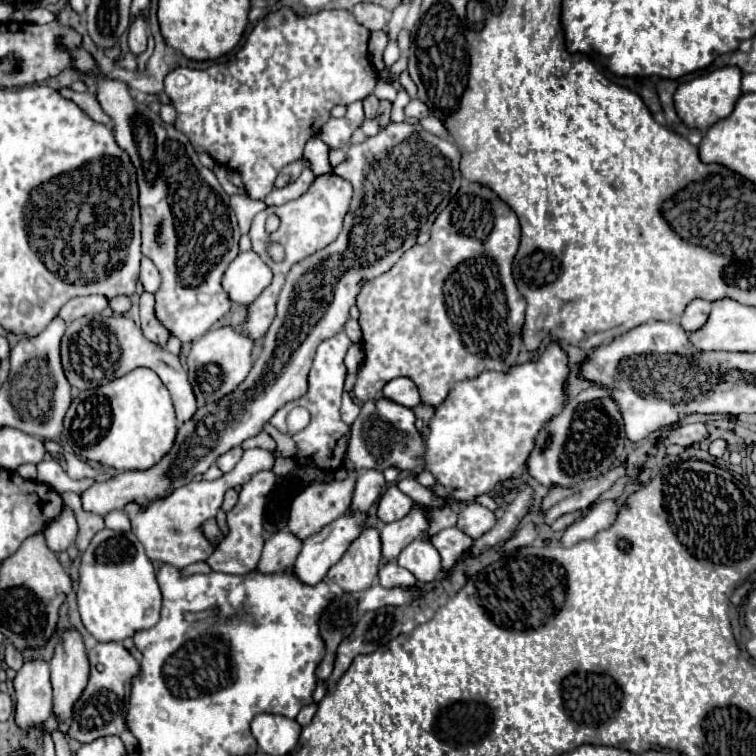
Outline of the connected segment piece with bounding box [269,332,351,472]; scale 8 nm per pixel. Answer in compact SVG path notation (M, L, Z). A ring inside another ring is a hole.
M337 332L335 336L323 340L317 348L313 368L309 372L307 392L301 398L281 406L269 420L271 426L275 426L279 432L285 434L287 432L287 412L295 406L303 406L303 408L309 410L311 422L307 424L307 428L303 428L301 432L297 432L293 436L293 440L297 444L297 454L293 456L293 460L295 460L297 466L317 466L319 470L335 472L345 462L345 452L347 452L347 442L349 442L349 436L351 436L351 426L341 420L339 406L341 406L341 396L343 396L343 384L345 384L345 378L347 378L347 368L343 364L343 358L345 358L349 346L351 346L351 340L345 336L345 332Z

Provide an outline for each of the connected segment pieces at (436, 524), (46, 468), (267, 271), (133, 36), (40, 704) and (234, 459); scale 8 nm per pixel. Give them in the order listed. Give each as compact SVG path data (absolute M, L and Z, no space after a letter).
M451 508L435 510L431 514L431 528L425 532L425 536L429 538L431 532L439 532L439 528L449 528L449 526L455 526L455 524L457 524L457 514Z
M43 460L37 464L37 480L47 484L49 488L57 490L57 492L65 492L71 490L75 494L83 494L91 484L93 478L83 478L83 480L73 480L67 476L67 472L61 468L61 464L57 460Z
M253 250L241 252L223 276L223 288L229 298L239 304L251 304L269 284L273 272Z
M137 16L135 22L129 26L127 42L135 56L145 52L145 48L147 48L147 20L143 16Z
M45 658L27 660L13 680L15 684L15 720L21 728L43 724L53 708L53 690L49 662Z
M235 446L235 448L231 448L229 452L225 452L223 456L217 458L217 466L223 472L231 472L235 468L235 464L241 460L241 454L243 454L243 448L241 446Z

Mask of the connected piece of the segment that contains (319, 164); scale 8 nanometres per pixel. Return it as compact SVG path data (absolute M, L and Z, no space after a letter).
M311 138L305 146L305 160L309 162L309 168L313 170L315 176L319 174L329 174L331 164L329 164L329 148L321 138Z

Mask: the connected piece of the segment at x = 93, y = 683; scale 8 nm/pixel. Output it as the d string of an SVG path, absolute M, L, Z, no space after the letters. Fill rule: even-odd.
M99 642L91 652L91 676L89 684L79 696L79 700L73 706L73 718L69 724L69 738L77 740L81 744L93 742L101 736L119 736L127 748L127 752L137 750L135 736L129 734L125 726L125 714L127 714L127 688L125 682L131 682L131 676L139 672L139 662L119 644L119 642Z

